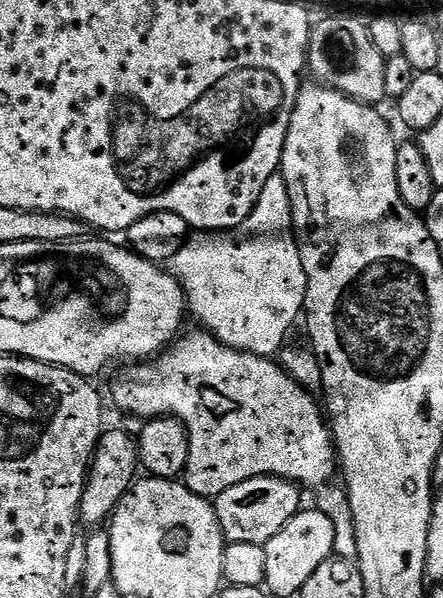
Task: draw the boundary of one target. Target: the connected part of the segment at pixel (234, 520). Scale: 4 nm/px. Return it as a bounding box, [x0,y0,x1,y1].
[215,477,302,544]

